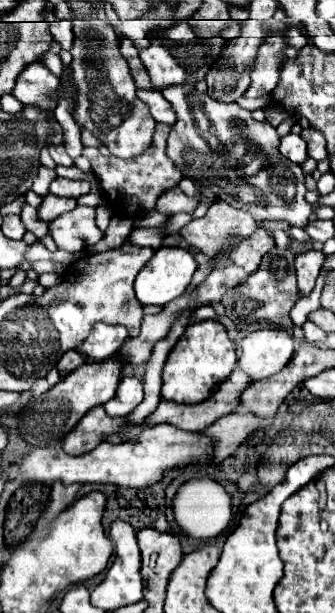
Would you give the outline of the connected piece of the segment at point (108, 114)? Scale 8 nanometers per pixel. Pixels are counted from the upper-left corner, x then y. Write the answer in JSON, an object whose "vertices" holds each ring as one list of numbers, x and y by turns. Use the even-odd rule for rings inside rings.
{"vertices":[[102,19,74,21,74,47,70,49,74,57,70,69,76,83,74,119,80,129,88,129,96,139,100,139,112,155,130,159,152,145,156,121,150,115,148,105,138,99,130,67,116,49,114,39,116,33,110,31,110,25]]}

